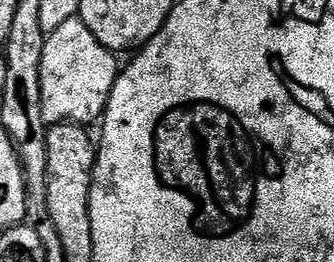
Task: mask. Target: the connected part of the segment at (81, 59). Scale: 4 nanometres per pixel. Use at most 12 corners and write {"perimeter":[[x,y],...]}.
{"perimeter":[[80,17],[48,31],[45,123],[96,123],[117,83],[114,51]]}

